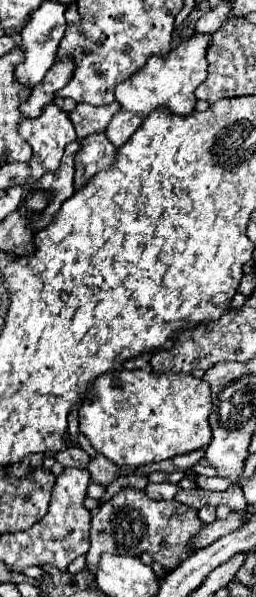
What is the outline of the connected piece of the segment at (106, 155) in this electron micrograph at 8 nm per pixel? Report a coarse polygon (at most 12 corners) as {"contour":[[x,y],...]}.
{"contour":[[105,132],[75,152],[75,188],[113,164],[115,146]]}

